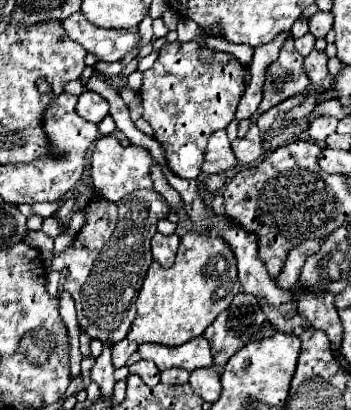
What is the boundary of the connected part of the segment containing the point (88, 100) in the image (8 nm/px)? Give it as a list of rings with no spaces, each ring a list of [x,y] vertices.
[[[84,90],[84,92],[78,96],[76,112],[78,112],[82,118],[100,124],[100,120],[108,114],[108,102],[106,102],[104,98],[100,98],[100,94],[96,94],[96,92],[92,92],[92,90]]]

